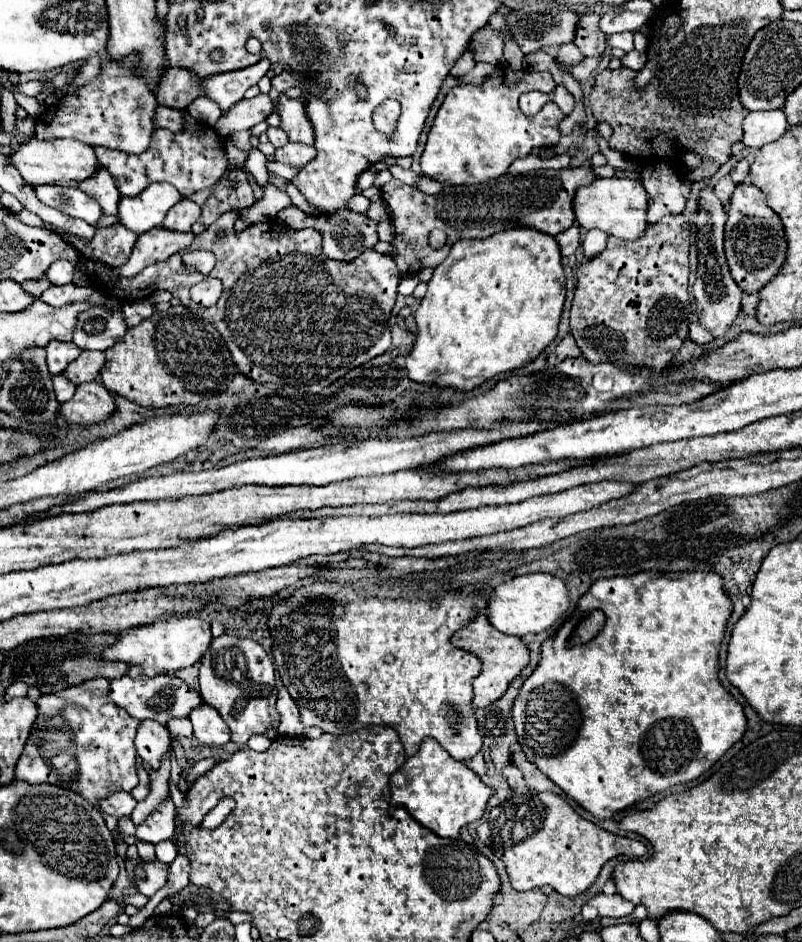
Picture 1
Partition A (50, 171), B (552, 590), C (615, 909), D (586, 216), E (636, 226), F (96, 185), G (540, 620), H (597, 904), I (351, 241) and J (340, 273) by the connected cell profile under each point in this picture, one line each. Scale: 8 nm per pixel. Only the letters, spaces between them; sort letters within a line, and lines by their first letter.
A
B G
C H
D E
F
I
J

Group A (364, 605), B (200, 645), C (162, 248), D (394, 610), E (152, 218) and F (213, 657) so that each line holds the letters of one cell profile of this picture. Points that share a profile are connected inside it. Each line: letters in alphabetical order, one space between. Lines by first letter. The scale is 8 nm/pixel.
A D
B
C
E
F

